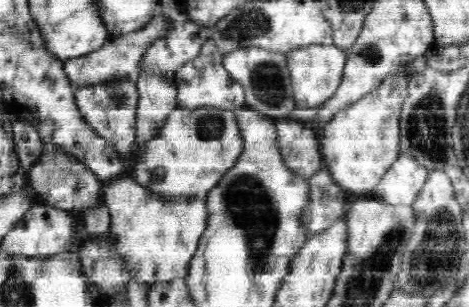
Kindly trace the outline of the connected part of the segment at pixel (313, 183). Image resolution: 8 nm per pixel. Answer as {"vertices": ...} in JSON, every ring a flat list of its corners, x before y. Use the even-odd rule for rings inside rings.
{"vertices":[[322,167,317,174,308,178,311,189,309,206,305,210,303,223,310,236,323,232,326,228,341,217,347,210,345,192,332,179,331,173]]}

